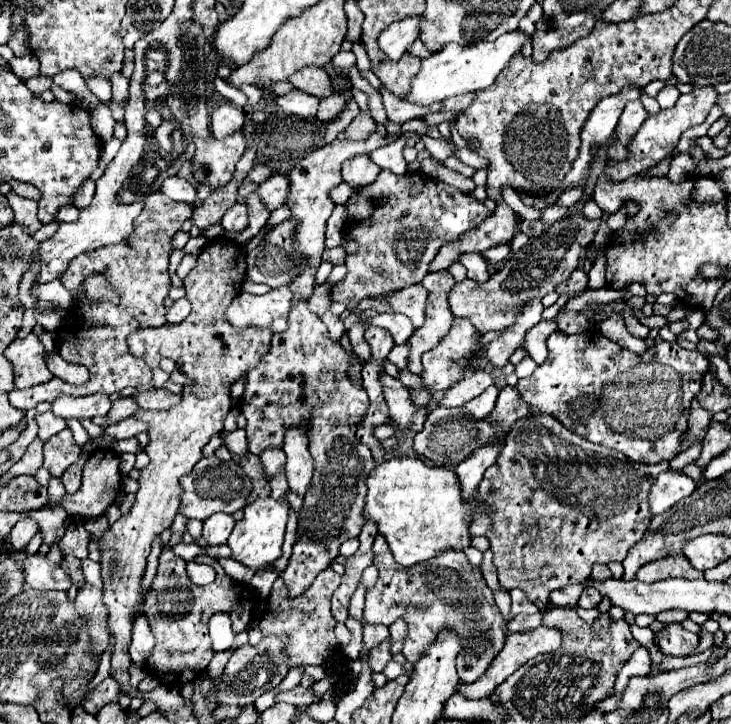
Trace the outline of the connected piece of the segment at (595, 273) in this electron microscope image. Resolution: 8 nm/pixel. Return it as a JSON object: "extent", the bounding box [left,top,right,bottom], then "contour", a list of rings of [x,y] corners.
{"extent":[588,249,606,289],"contour":[[[602,249],[598,261],[592,265],[592,269],[590,269],[590,273],[588,273],[588,279],[590,279],[590,281],[588,281],[588,287],[590,287],[590,289],[602,289],[602,287],[606,287],[604,271],[606,271],[606,251]]]}

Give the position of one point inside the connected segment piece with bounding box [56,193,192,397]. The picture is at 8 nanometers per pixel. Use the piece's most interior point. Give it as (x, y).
(137, 267)

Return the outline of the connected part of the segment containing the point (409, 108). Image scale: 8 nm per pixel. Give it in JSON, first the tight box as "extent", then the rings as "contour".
{"extent":[380,87,442,123],"contour":[[[382,87],[380,90],[384,109],[388,113],[388,119],[394,121],[394,123],[404,123],[404,121],[410,121],[414,117],[420,117],[420,115],[426,115],[430,111],[438,111],[442,107],[442,103],[434,103],[430,107],[420,107],[420,105],[412,105],[412,103],[406,103],[406,101],[400,101],[400,97],[394,97],[394,95]]]}

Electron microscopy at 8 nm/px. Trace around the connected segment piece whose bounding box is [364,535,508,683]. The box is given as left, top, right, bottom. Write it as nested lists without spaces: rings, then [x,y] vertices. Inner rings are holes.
[[[376,535],[374,541],[374,565],[378,567],[378,581],[366,591],[364,621],[376,621],[390,627],[396,619],[404,619],[408,623],[408,635],[404,639],[402,655],[410,663],[420,659],[422,651],[434,643],[440,629],[454,627],[464,643],[464,649],[456,659],[458,677],[462,683],[476,681],[500,653],[508,635],[506,621],[500,615],[492,589],[484,583],[480,569],[470,565],[462,551],[444,551],[444,555],[404,569],[394,561],[382,535]]]

